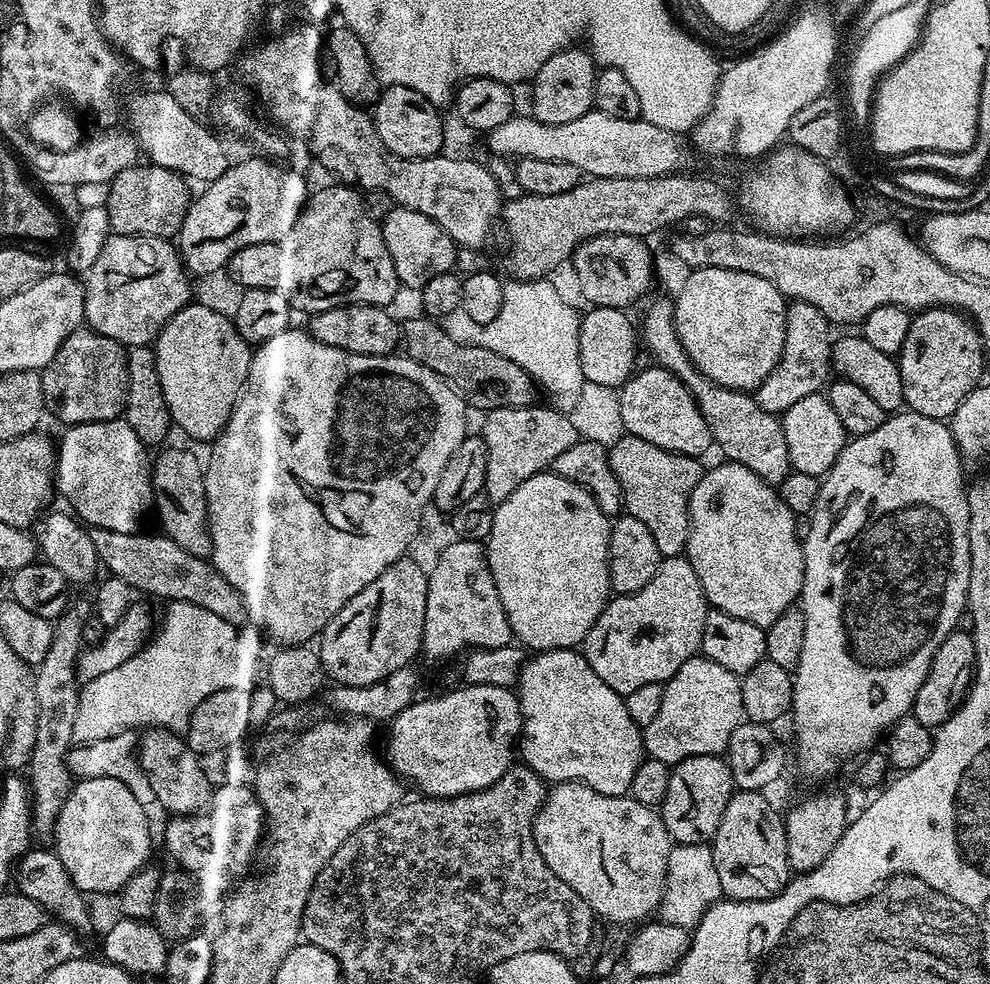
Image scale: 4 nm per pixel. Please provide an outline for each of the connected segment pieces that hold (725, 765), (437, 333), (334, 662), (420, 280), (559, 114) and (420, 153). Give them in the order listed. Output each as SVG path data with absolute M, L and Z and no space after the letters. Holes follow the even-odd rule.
M695 756L686 758L682 763L675 765L670 774L670 786L666 786L666 798L658 811L666 822L666 830L672 835L676 844L708 844L718 830L722 814L726 811L734 793L732 781L732 767L727 759L720 756Z
M423 314L412 316L402 324L402 348L414 362L434 370L442 379L447 380L459 392L465 404L473 409L484 408L485 413L496 408L526 408L533 403L538 393L538 385L518 362L494 354L481 344L463 344L454 342L450 334L435 319ZM476 407L476 408L475 408Z
M405 558L386 566L366 590L354 594L338 614L323 630L318 640L320 661L324 667L325 677L340 686L370 686L394 670L407 668L413 663L416 652L422 648L422 630L426 622L426 590L428 589L428 572L416 560Z
M393 206L390 214L386 214L382 221L382 227L386 250L390 250L390 258L394 258L394 270L405 289L424 288L426 282L430 282L430 278L438 278L438 274L446 274L457 267L457 244L452 241L450 234L446 234L446 230L442 230L442 226L438 226L438 222L426 218L426 214Z
M573 46L554 54L536 71L531 81L531 115L547 124L565 124L574 122L574 118L582 118L582 114L593 111L597 71L598 65L592 59L587 47Z
M387 86L374 101L370 115L378 130L378 138L386 142L386 150L398 154L402 158L430 158L441 155L444 144L444 124L440 121L441 109L431 104L418 90L410 90L410 86Z

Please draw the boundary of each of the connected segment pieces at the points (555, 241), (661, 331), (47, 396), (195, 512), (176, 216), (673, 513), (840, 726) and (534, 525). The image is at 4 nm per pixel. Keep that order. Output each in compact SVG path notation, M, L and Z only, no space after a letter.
M673 174L654 178L602 178L593 176L581 179L574 190L566 194L516 194L512 201L502 208L502 228L508 231L508 257L504 264L508 267L509 277L526 281L542 280L551 277L555 268L560 268L571 261L576 247L595 236L639 236L648 238L651 232L659 228L668 228L671 224L679 225L686 218L701 216L710 222L728 222L734 212L734 196L727 192L716 180L708 176L688 176Z
M651 300L647 301L649 304L644 312L644 325L641 323L638 328L643 347L651 359L659 367L677 376L686 390L690 390L702 418L706 418L706 426L710 426L712 443L722 446L727 459L731 463L746 466L746 470L754 470L754 474L758 474L758 478L762 478L767 484L778 486L794 471L790 454L786 450L786 434L781 417L762 409L755 395L716 384L699 372L694 362L690 362L690 354L686 354L676 333L673 301Z
M81 326L69 334L66 342L62 342L58 354L54 354L54 358L44 367L41 384L47 411L51 415L53 412L61 420L61 425L71 426L117 419L124 411L128 393L128 353L125 345L114 342L114 338L106 338L87 326Z
M180 448L161 449L152 462L152 488L155 511L162 524L161 531L194 557L211 555L212 535L208 524L203 463L197 456Z
M133 166L122 170L108 181L110 197L110 226L118 236L163 236L176 238L192 203L193 193L188 193L189 181L168 168Z
M627 434L608 448L608 457L610 470L614 470L614 478L618 478L618 486L622 490L623 511L638 518L638 522L654 534L661 557L685 555L688 535L692 532L688 521L690 494L694 494L694 486L698 486L706 471L699 459L662 450L662 446L646 442L646 438Z
M901 410L889 415L871 434L853 436L845 443L828 475L820 481L820 493L816 508L810 514L808 536L803 537L804 585L800 591L799 607L804 609L806 638L802 638L802 658L792 677L792 710L790 721L796 731L796 764L804 776L812 780L824 780L840 768L843 760L859 757L873 747L876 739L883 737L893 724L909 715L918 694L918 686L930 670L930 662L952 632L957 631L960 615L968 608L970 586L970 510L966 491L964 463L960 461L958 446L952 437L952 429L945 421L926 418L911 410Z
M551 470L534 474L534 478L526 478L526 482L510 494L510 498L495 505L495 510L494 526L490 526L486 551L490 574L494 574L494 586L498 586L498 598L502 598L502 610L506 610L513 637L525 649L536 652L583 645L590 626L594 626L610 599L610 517L602 514L598 502L594 502L586 489Z

